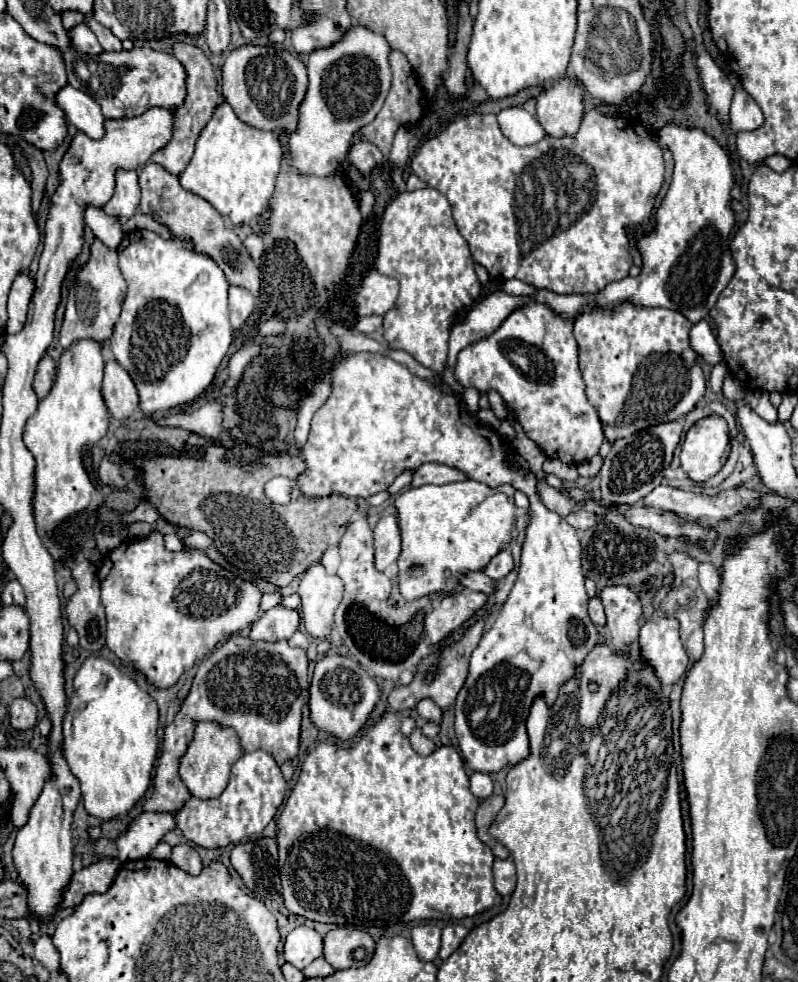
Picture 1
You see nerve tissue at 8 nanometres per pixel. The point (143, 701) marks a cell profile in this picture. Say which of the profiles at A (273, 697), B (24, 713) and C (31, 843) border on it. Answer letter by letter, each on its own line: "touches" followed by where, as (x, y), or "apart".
A: touches (152, 777)
B: apart
C: touches (71, 771)

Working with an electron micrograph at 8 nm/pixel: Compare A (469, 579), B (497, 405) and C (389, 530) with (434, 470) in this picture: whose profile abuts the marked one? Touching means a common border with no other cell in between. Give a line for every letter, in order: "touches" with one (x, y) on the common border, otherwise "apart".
A: apart
B: apart
C: apart

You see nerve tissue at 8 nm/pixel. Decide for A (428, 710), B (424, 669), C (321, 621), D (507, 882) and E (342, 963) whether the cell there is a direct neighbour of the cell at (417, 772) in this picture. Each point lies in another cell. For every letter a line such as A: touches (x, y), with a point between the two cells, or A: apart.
A: apart
B: touches (395, 712)
C: apart
D: touches (493, 881)
E: touches (348, 926)

